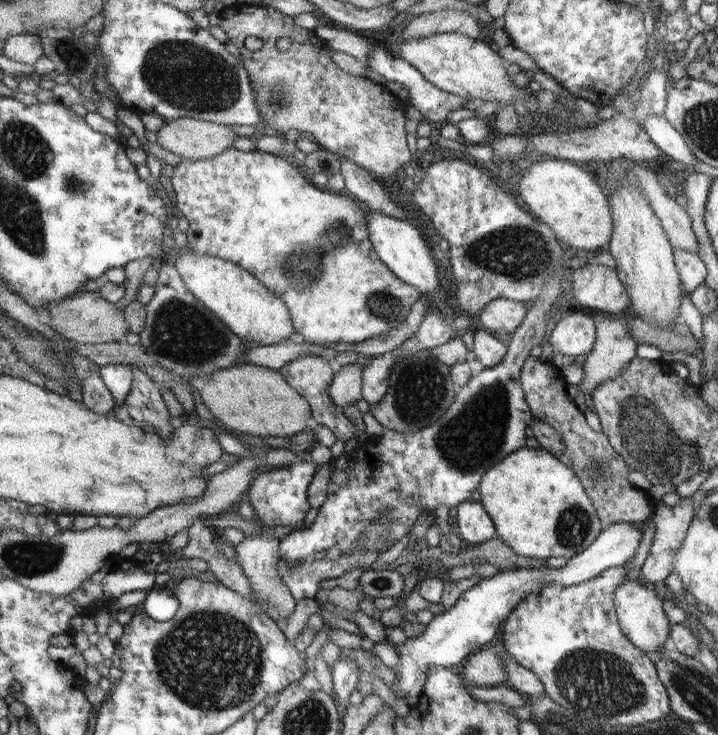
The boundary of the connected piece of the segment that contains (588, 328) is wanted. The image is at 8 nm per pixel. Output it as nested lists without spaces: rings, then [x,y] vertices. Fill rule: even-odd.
[[[580,311],[564,316],[555,327],[550,327],[545,340],[552,345],[552,351],[562,355],[588,355],[594,349],[596,327],[594,319]]]

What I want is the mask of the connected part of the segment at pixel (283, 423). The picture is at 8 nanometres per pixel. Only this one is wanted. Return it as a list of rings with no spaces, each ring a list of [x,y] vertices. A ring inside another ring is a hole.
[[[252,364],[214,370],[200,382],[206,408],[226,426],[244,432],[249,440],[267,436],[292,438],[312,424],[311,406],[280,372]]]

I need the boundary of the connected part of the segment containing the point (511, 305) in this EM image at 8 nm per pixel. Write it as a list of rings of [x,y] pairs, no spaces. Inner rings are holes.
[[[497,298],[491,301],[476,319],[484,330],[495,333],[514,333],[525,320],[527,309],[523,302],[514,299]]]

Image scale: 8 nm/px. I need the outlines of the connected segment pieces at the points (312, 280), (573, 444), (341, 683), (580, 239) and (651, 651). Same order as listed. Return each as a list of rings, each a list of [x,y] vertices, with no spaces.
[[[230,146],[230,147],[228,147],[228,148],[227,148],[227,149],[224,149],[224,150],[223,150],[223,152],[222,152],[222,153],[220,153],[220,154],[218,154],[218,156],[215,156],[215,157],[214,157],[214,158],[209,158],[209,159],[208,159],[208,160],[184,160],[184,159],[182,159],[182,160],[181,160],[181,161],[180,161],[180,162],[178,162],[178,164],[176,164],[176,166],[173,166],[173,174],[172,174],[172,177],[171,177],[171,182],[172,182],[172,186],[173,186],[173,190],[174,190],[174,192],[175,192],[175,201],[174,201],[174,202],[175,202],[175,205],[176,205],[176,208],[178,208],[178,210],[179,210],[179,212],[180,212],[180,213],[182,213],[182,214],[183,214],[183,216],[185,216],[185,217],[186,217],[186,218],[187,218],[187,219],[188,219],[188,222],[189,222],[189,229],[188,229],[188,230],[187,230],[187,240],[188,240],[188,242],[189,242],[189,244],[188,244],[188,248],[189,248],[189,249],[191,249],[191,250],[193,250],[193,251],[194,251],[194,252],[195,252],[195,253],[196,253],[196,254],[203,254],[203,255],[204,255],[204,256],[215,256],[215,257],[216,257],[216,258],[220,258],[220,259],[224,259],[224,260],[227,260],[227,261],[228,261],[228,262],[234,262],[234,263],[236,263],[236,264],[237,264],[237,265],[238,265],[238,266],[241,266],[241,267],[244,267],[244,270],[247,270],[247,271],[250,271],[250,272],[251,272],[251,273],[252,273],[252,274],[253,274],[253,275],[255,275],[255,277],[256,277],[256,278],[258,278],[258,279],[259,279],[259,281],[260,281],[260,282],[262,282],[262,283],[263,283],[263,285],[264,285],[264,286],[266,286],[266,287],[268,287],[268,290],[271,290],[271,291],[273,291],[273,292],[274,292],[274,293],[275,293],[275,294],[276,294],[276,295],[279,295],[279,297],[280,297],[280,298],[281,298],[281,299],[283,299],[283,301],[284,301],[284,302],[285,302],[285,303],[286,303],[286,305],[287,305],[287,306],[288,306],[288,308],[289,308],[289,310],[290,310],[290,313],[291,313],[291,318],[292,318],[292,322],[293,322],[293,323],[294,323],[294,326],[295,326],[295,333],[298,333],[298,334],[300,334],[300,335],[301,335],[301,336],[302,336],[302,337],[303,337],[303,338],[304,338],[304,341],[305,341],[305,342],[308,342],[308,343],[311,343],[311,344],[316,344],[316,345],[324,345],[324,344],[326,344],[326,343],[348,343],[348,344],[352,344],[352,345],[356,345],[356,343],[362,343],[362,342],[364,342],[364,341],[368,341],[368,339],[372,339],[372,338],[375,338],[375,337],[380,337],[380,335],[384,335],[384,334],[385,334],[385,333],[388,333],[388,331],[392,331],[392,330],[393,330],[393,329],[396,329],[396,327],[398,327],[398,326],[400,326],[400,323],[404,323],[404,322],[405,322],[405,321],[407,321],[407,317],[408,317],[408,316],[409,316],[409,313],[410,313],[410,312],[411,312],[411,309],[412,309],[412,308],[414,308],[414,304],[415,304],[415,302],[416,302],[416,301],[418,301],[418,300],[420,300],[420,299],[422,299],[422,298],[423,298],[423,296],[422,296],[422,294],[421,294],[421,292],[420,292],[420,290],[418,290],[418,289],[417,289],[417,288],[416,288],[416,287],[415,287],[415,286],[412,286],[412,285],[411,285],[411,284],[410,284],[410,283],[405,283],[405,282],[404,282],[404,281],[403,281],[403,279],[400,279],[400,278],[399,278],[399,277],[398,277],[398,276],[397,276],[397,275],[396,275],[396,274],[395,274],[395,273],[394,273],[394,272],[393,272],[393,271],[392,271],[392,270],[391,270],[391,269],[390,269],[390,268],[389,268],[389,267],[388,267],[388,266],[387,266],[387,265],[386,265],[386,263],[383,263],[383,262],[382,262],[382,261],[381,261],[381,260],[380,260],[380,259],[379,259],[379,255],[377,255],[377,254],[376,254],[376,253],[375,253],[375,249],[374,249],[374,246],[372,246],[372,243],[371,243],[371,239],[370,239],[370,234],[368,234],[368,227],[367,227],[367,226],[366,226],[366,221],[367,221],[367,220],[365,220],[365,216],[366,216],[366,215],[367,215],[367,214],[365,214],[365,212],[366,212],[366,211],[367,211],[367,209],[366,209],[366,207],[365,207],[365,210],[362,210],[362,208],[360,208],[360,206],[358,206],[358,200],[357,200],[357,201],[356,201],[356,202],[354,202],[354,200],[352,200],[352,196],[350,196],[350,195],[348,195],[348,194],[346,194],[346,192],[345,192],[345,195],[344,195],[344,196],[340,196],[340,193],[338,193],[338,196],[336,196],[336,192],[333,192],[333,193],[332,193],[332,194],[330,194],[330,192],[322,192],[322,189],[320,189],[320,190],[318,190],[318,188],[316,188],[316,186],[312,186],[312,184],[310,184],[310,182],[306,182],[306,177],[305,177],[305,176],[302,176],[302,174],[298,174],[298,170],[296,170],[296,168],[294,168],[294,166],[292,166],[292,164],[288,164],[288,162],[286,162],[286,160],[282,160],[282,158],[278,158],[278,156],[274,156],[274,154],[270,154],[270,153],[267,153],[267,152],[256,152],[256,151],[249,151],[249,152],[246,152],[246,151],[241,151],[241,150],[238,150],[238,149],[236,149],[236,148],[235,148],[235,147],[234,147],[234,146]]]
[[[528,358],[522,369],[522,388],[526,392],[527,403],[530,404],[536,419],[553,426],[565,440],[564,454],[572,461],[570,470],[580,478],[589,497],[595,503],[598,515],[609,524],[632,522],[639,525],[650,520],[654,510],[654,500],[646,498],[646,491],[634,486],[628,481],[632,469],[624,458],[615,451],[610,439],[603,431],[594,432],[588,424],[584,414],[580,414],[576,404],[566,400],[566,382],[562,380],[560,369],[550,363],[542,363],[539,358]]]
[[[342,658],[334,663],[331,669],[333,678],[333,695],[342,711],[350,704],[350,695],[358,684],[359,670],[353,660]]]
[[[550,158],[534,161],[521,170],[516,192],[529,212],[540,222],[548,222],[572,252],[580,248],[590,254],[610,244],[614,236],[610,198],[599,178],[579,163]]]
[[[628,580],[621,584],[615,593],[615,610],[618,612],[618,619],[622,631],[632,644],[647,654],[651,660],[658,660],[659,652],[665,643],[670,639],[672,629],[671,622],[663,610],[664,600],[660,599],[651,586],[645,586],[642,582]]]

